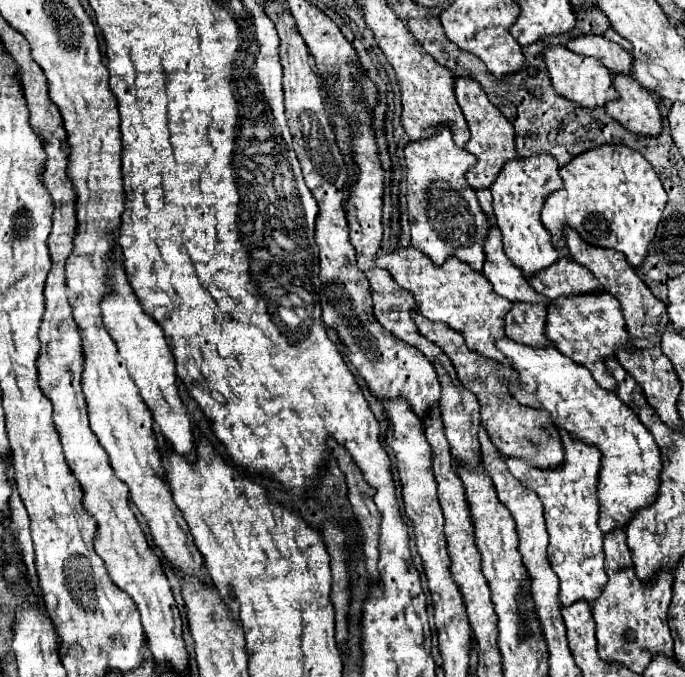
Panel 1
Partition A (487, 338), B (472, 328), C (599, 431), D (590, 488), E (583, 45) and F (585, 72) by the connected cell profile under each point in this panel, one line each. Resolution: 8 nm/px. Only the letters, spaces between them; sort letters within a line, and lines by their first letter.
A B
C
D
E
F

